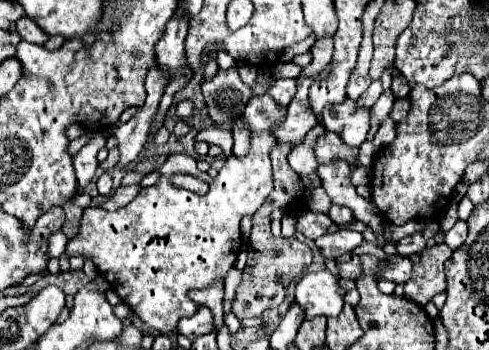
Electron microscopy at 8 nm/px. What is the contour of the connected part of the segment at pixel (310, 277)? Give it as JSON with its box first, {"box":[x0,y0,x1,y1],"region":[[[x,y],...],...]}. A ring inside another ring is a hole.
{"box":[296,269,346,319],"region":[[[328,269],[306,273],[296,285],[296,303],[304,307],[306,319],[326,315],[336,317],[344,307],[346,291],[338,285],[338,277],[334,277]]]}

